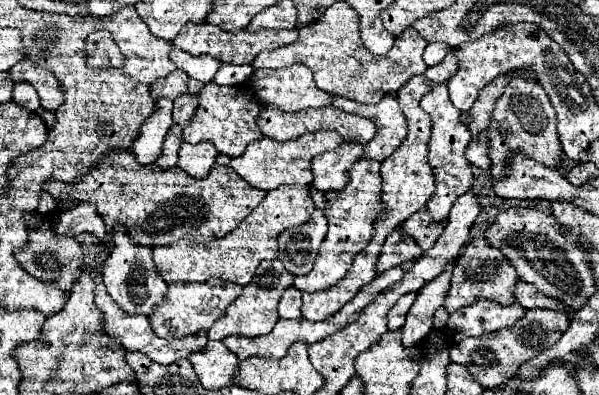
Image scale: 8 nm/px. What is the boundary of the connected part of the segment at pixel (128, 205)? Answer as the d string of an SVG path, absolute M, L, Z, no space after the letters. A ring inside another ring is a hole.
M111 149L105 159L93 165L93 169L75 183L63 183L49 179L43 189L57 201L91 201L107 225L109 243L99 243L97 251L107 257L113 249L111 231L113 225L123 223L129 235L147 247L167 245L179 239L207 243L211 239L225 237L233 231L263 199L265 191L251 187L231 167L213 165L209 177L193 179L183 169L161 169L157 165L139 165L131 151ZM233 189L233 195L227 191Z

